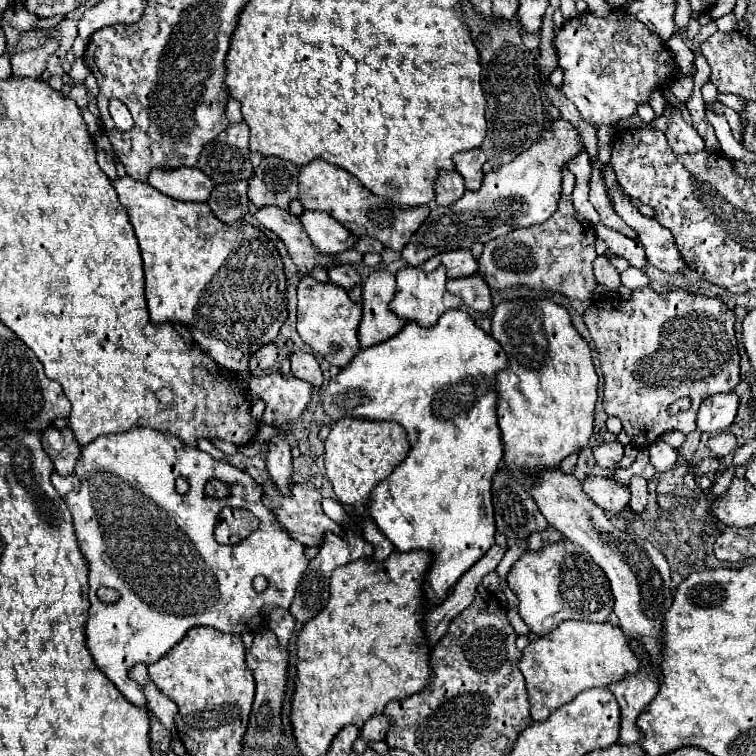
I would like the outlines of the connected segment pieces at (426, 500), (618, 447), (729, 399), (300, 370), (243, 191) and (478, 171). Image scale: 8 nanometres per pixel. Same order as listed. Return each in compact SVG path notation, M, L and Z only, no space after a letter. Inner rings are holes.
M448 310L444 316L440 316L438 324L434 328L422 328L416 322L408 322L402 332L398 332L394 338L376 344L372 348L364 348L360 350L360 354L346 366L342 368L328 384L328 388L324 390L324 412L330 416L332 422L344 418L344 416L354 416L354 418L366 418L366 420L394 420L398 424L402 424L408 432L408 436L412 436L412 448L406 456L404 462L400 462L394 472L382 480L374 494L372 494L372 502L370 502L370 510L368 516L374 518L374 522L378 524L378 528L392 540L392 544L400 550L400 552L408 552L408 550L430 550L434 552L434 562L426 574L426 582L424 582L424 596L428 600L430 606L438 606L440 602L446 600L448 590L458 582L458 578L472 568L472 564L476 564L486 552L488 548L494 546L494 534L496 534L496 526L494 526L494 508L492 508L492 478L498 472L498 466L502 462L504 456L504 446L502 446L502 436L500 436L500 428L498 428L498 418L496 418L496 408L498 408L498 394L496 394L496 374L502 372L508 366L508 356L506 352L498 346L498 342L486 334L480 326L476 326L476 322L472 320L470 314L460 312L460 310Z
M616 440L616 442L602 442L594 448L594 458L602 468L614 470L618 468L620 460L624 456L624 446Z
M734 392L716 394L702 402L698 410L696 426L700 432L710 432L710 434L724 432L730 428L736 410L738 410L738 398Z
M294 352L292 354L292 374L300 380L310 382L312 386L322 386L322 370L314 354Z
M236 180L232 184L216 184L208 200L208 206L212 208L216 218L220 218L226 224L242 220L250 210L248 182Z
M474 148L474 150L468 150L468 152L454 154L452 160L454 160L454 164L456 164L456 170L464 176L466 188L468 188L468 190L480 190L482 178L484 178L482 164L486 162L484 152L482 152L480 148Z

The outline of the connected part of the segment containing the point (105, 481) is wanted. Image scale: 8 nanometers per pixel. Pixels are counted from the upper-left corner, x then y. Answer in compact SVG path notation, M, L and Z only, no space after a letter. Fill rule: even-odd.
M136 428L134 432L130 430L118 436L100 436L84 446L76 462L76 474L80 478L80 490L70 492L64 500L72 512L80 548L90 562L90 610L84 634L88 638L88 650L100 672L106 674L132 704L146 706L142 688L128 677L128 670L140 662L154 664L160 660L190 628L210 626L228 634L256 634L268 626L268 618L274 608L290 608L300 576L308 566L308 558L304 554L306 548L292 540L286 528L276 520L274 510L262 504L264 490L248 472L238 470L226 460L214 460L210 454L186 446L170 434ZM212 472L220 472L220 478L232 486L232 494L228 498L212 498L204 492ZM176 478L184 478L188 482L190 488L186 494L176 492ZM226 504L248 508L260 520L260 526L234 546L218 544L214 538L218 514ZM256 576L264 576L268 580L268 588L262 594L252 586ZM102 586L116 590L120 598L110 604L102 602L98 598L98 590Z

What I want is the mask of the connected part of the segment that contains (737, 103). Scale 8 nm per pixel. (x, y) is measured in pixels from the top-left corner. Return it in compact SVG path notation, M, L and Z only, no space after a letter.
M719 94L718 101L722 102L725 106L732 107L738 113L745 104L745 100L735 94Z

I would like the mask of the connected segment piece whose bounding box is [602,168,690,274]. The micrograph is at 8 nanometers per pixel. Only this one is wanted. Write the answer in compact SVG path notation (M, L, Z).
M604 168L602 170L606 184L610 186L610 198L614 202L616 212L622 216L622 220L634 228L640 236L640 242L646 248L646 258L652 266L656 266L658 270L666 272L666 274L684 274L686 270L690 270L690 266L686 264L686 260L680 256L680 250L674 242L674 236L668 228L660 226L654 218L650 216L642 216L636 206L630 204L630 200L618 192L618 184L616 184L616 176L614 170Z

